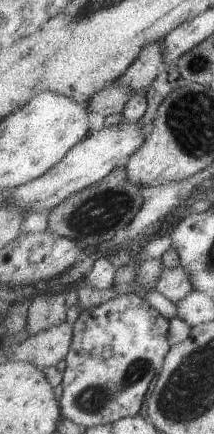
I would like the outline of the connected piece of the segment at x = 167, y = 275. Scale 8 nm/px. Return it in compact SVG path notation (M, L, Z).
M182 264L178 267L167 269L162 272L161 278L154 286L154 290L160 292L176 306L194 291L189 273Z

